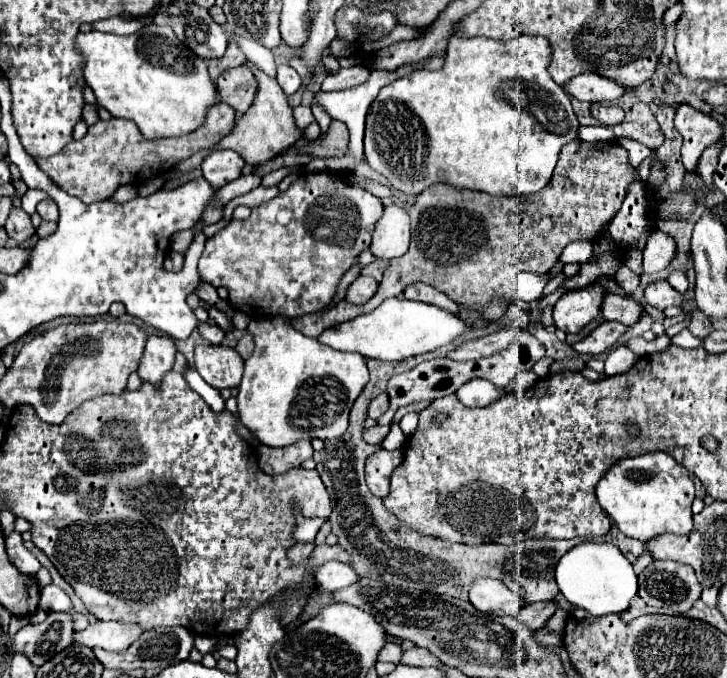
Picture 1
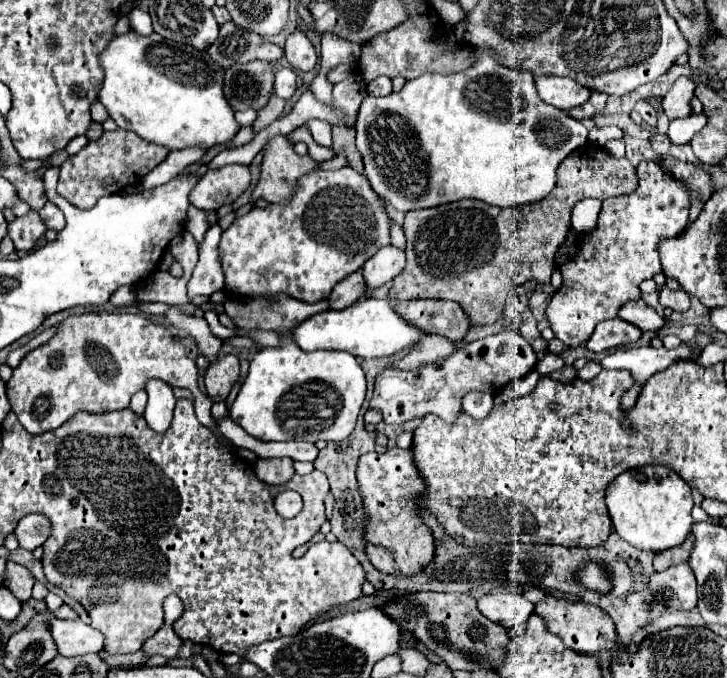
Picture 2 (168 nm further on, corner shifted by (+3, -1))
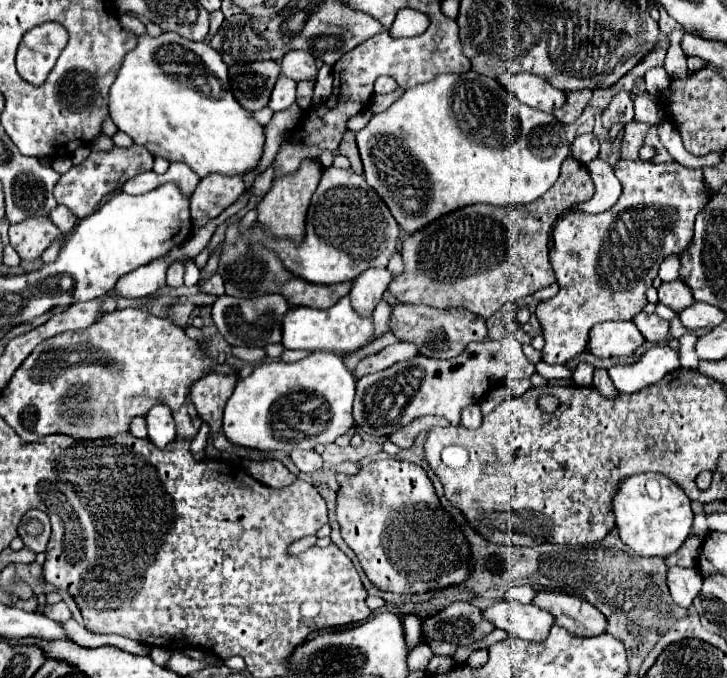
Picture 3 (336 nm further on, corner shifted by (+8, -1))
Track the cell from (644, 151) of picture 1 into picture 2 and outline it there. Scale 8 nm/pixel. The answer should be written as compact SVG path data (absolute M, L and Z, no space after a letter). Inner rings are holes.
M618 126L592 128L590 134L588 134L590 142L594 142L594 144L598 144L598 146L604 146L608 140L612 140L612 138L622 138L622 136L624 136L624 132L622 132Z

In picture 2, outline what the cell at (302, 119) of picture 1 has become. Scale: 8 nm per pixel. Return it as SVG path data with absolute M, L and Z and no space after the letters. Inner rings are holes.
M308 120L306 124L308 124L310 134L312 134L312 138L316 140L316 144L326 146L326 148L332 146L332 136L330 136L332 124L328 124L328 122L324 122L324 120Z

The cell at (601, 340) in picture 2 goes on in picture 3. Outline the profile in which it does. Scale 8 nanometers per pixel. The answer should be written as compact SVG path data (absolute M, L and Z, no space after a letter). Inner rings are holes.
M607 322L591 328L587 350L599 358L629 356L643 342L645 338L633 322Z

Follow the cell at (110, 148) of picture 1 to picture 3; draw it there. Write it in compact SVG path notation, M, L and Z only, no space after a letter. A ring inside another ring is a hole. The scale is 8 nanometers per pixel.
M131 144L129 148L121 148L121 146L113 146L107 152L91 152L85 162L73 166L71 170L67 170L65 174L61 174L57 186L55 186L55 200L57 204L67 206L77 218L89 216L91 212L95 212L95 208L99 208L99 204L103 202L103 198L107 194L117 192L127 180L135 178L137 174L149 172L153 168L153 154L139 144Z

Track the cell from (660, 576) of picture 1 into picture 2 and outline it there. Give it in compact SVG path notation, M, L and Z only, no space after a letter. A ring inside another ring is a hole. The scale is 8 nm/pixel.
M682 562L650 578L648 588L660 588L660 602L676 610L696 608L696 578L692 568Z

